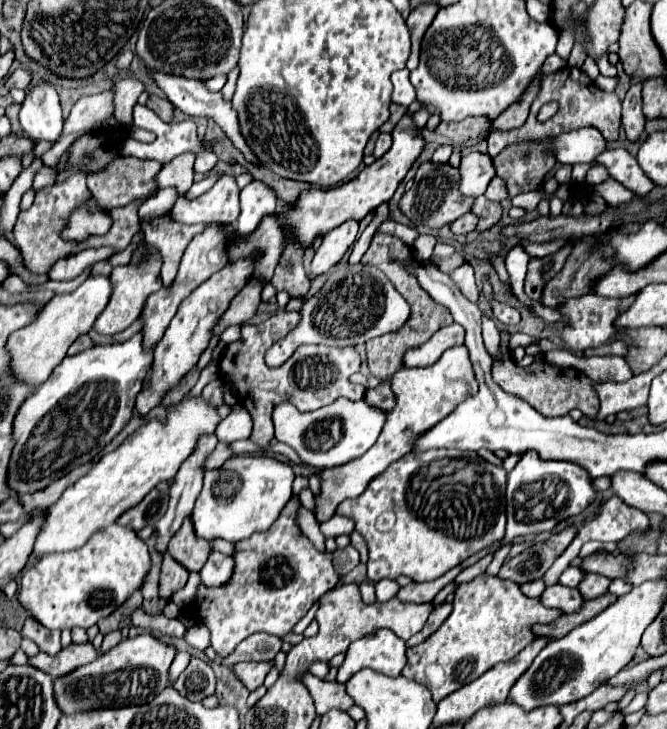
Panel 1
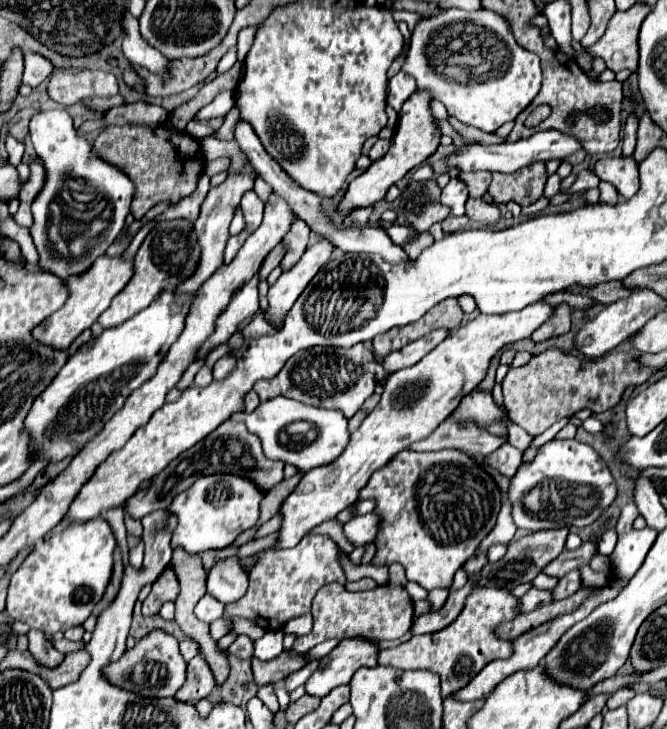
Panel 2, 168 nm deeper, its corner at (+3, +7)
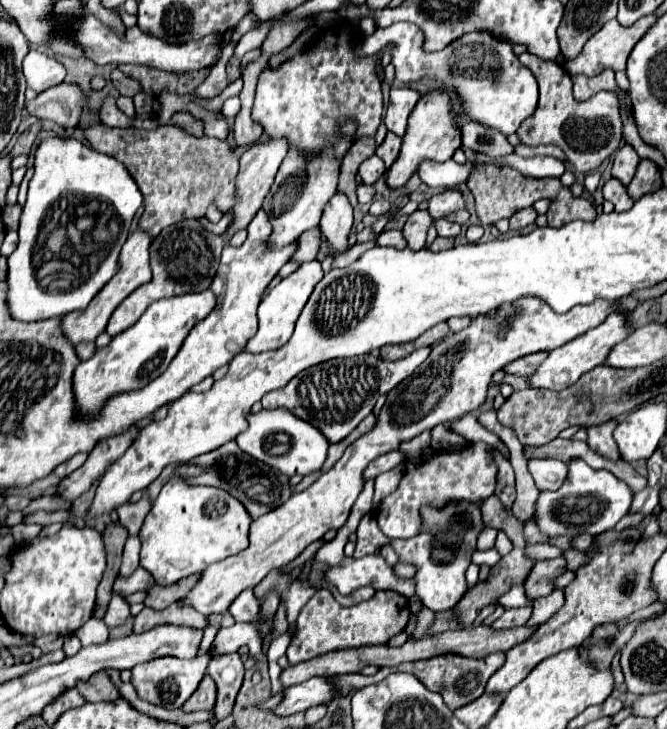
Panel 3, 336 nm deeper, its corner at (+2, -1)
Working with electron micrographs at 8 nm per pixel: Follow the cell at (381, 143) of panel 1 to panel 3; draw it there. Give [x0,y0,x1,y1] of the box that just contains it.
[358,155,386,185]

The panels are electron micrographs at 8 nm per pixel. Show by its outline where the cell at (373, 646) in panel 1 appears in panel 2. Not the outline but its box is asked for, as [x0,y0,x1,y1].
[305,639,377,697]

